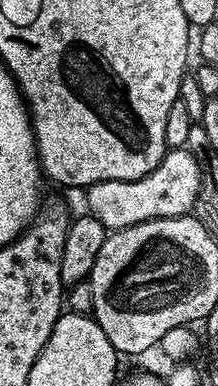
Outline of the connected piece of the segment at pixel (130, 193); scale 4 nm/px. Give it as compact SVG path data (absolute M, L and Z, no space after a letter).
M171 148L156 166L144 178L139 180L109 180L108 182L96 182L85 189L86 204L89 215L94 216L107 228L127 228L140 222L155 220L156 218L172 218L173 216L185 216L193 213L196 194L200 194L200 166L198 160L186 148Z

